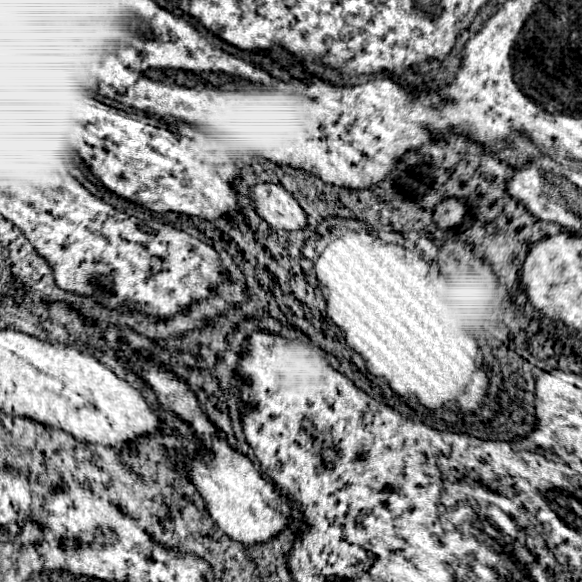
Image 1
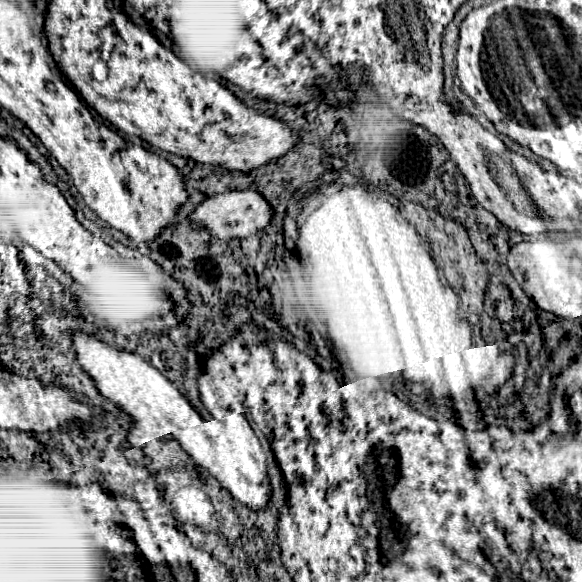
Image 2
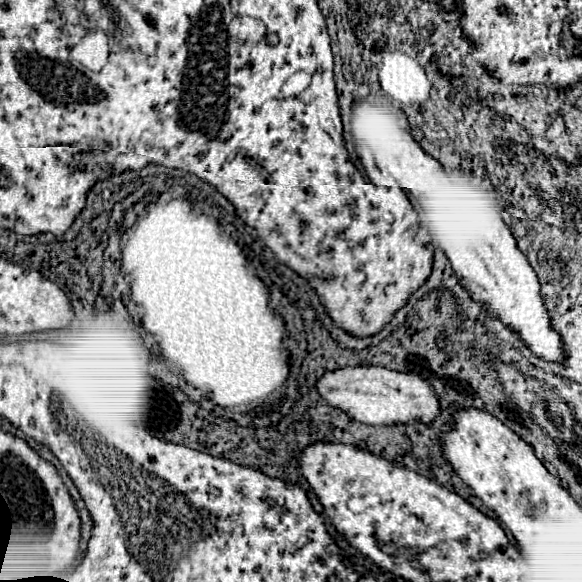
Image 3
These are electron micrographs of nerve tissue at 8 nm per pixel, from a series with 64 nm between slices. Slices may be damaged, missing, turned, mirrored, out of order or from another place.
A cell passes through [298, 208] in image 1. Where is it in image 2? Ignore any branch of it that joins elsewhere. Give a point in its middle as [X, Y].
[229, 215]

